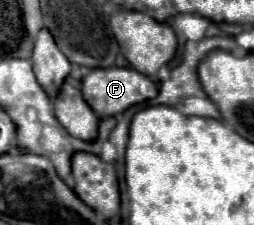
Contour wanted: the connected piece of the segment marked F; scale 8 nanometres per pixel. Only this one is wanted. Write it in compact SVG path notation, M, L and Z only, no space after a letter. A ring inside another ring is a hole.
M110 67L110 69L92 69L84 81L82 81L82 95L88 101L88 105L100 115L100 117L114 117L118 113L124 113L128 107L150 101L158 95L158 85L148 77L134 69L126 67Z

